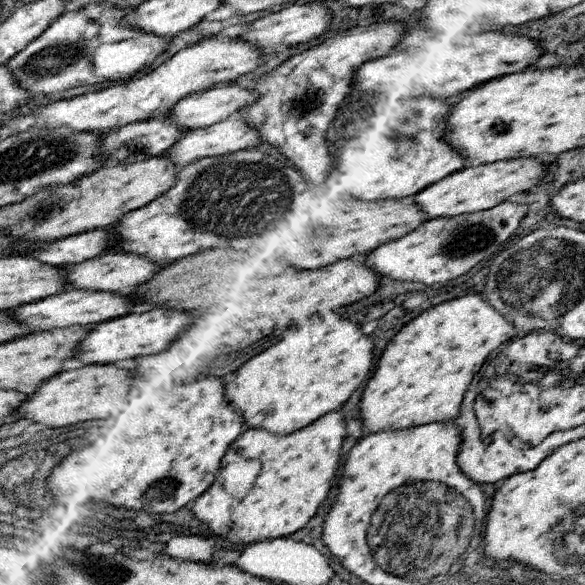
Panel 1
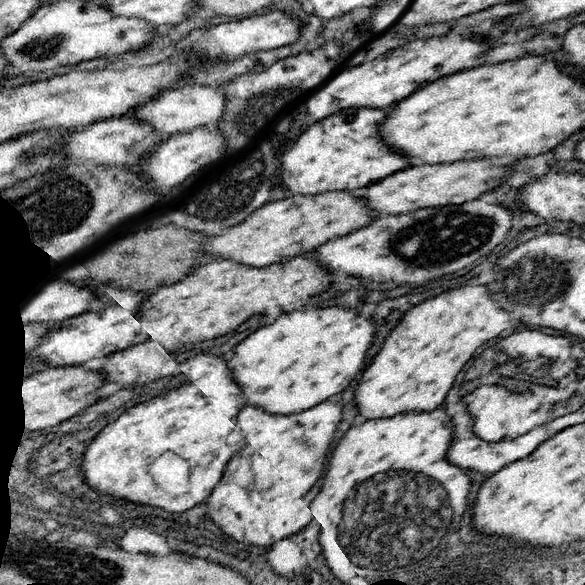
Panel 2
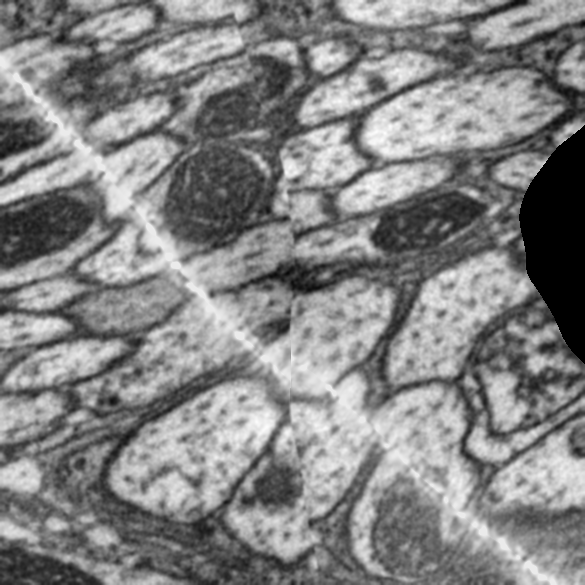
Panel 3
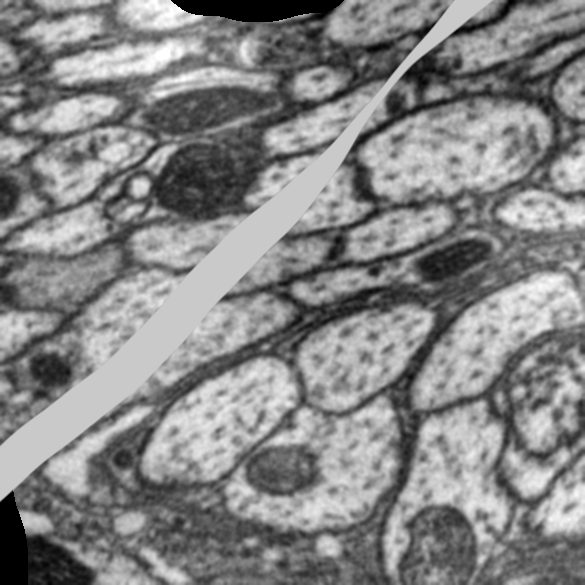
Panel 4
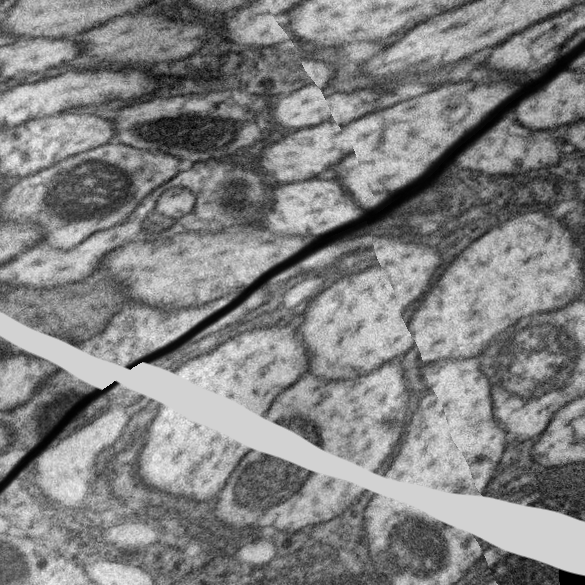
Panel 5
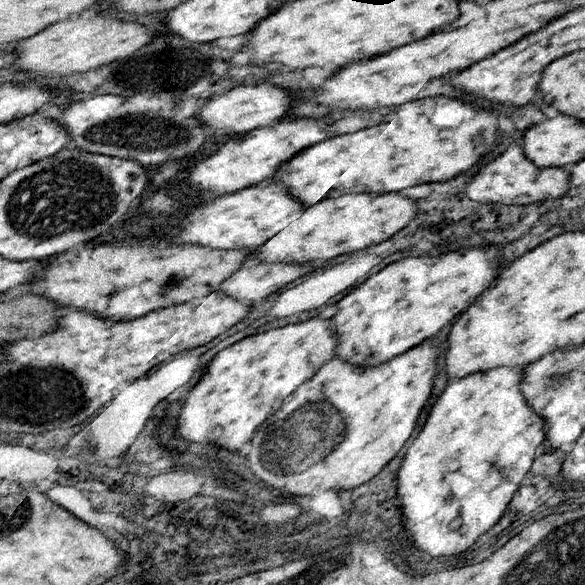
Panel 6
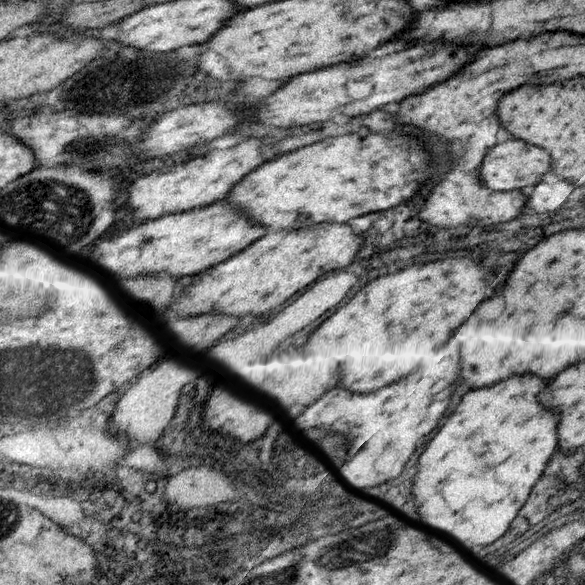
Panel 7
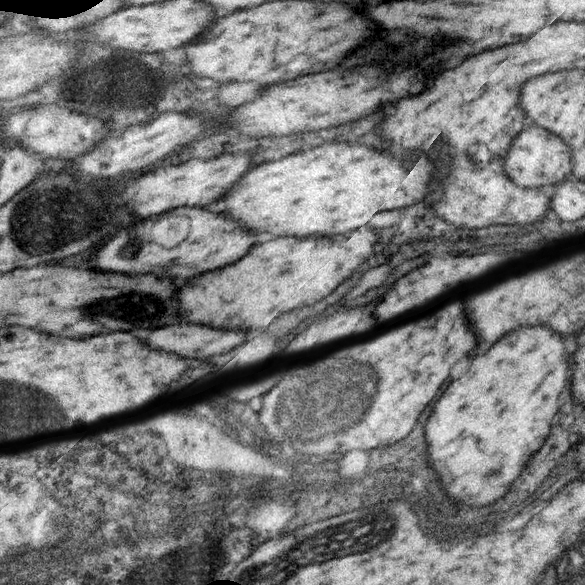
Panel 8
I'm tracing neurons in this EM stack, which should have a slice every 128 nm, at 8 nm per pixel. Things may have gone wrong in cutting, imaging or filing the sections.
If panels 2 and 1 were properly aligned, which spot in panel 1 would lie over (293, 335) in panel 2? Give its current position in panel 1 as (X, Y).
(310, 340)

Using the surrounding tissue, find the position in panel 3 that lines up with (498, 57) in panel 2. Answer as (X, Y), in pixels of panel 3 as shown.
(505, 62)

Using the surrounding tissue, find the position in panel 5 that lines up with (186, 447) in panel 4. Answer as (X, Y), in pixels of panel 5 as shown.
(162, 469)

